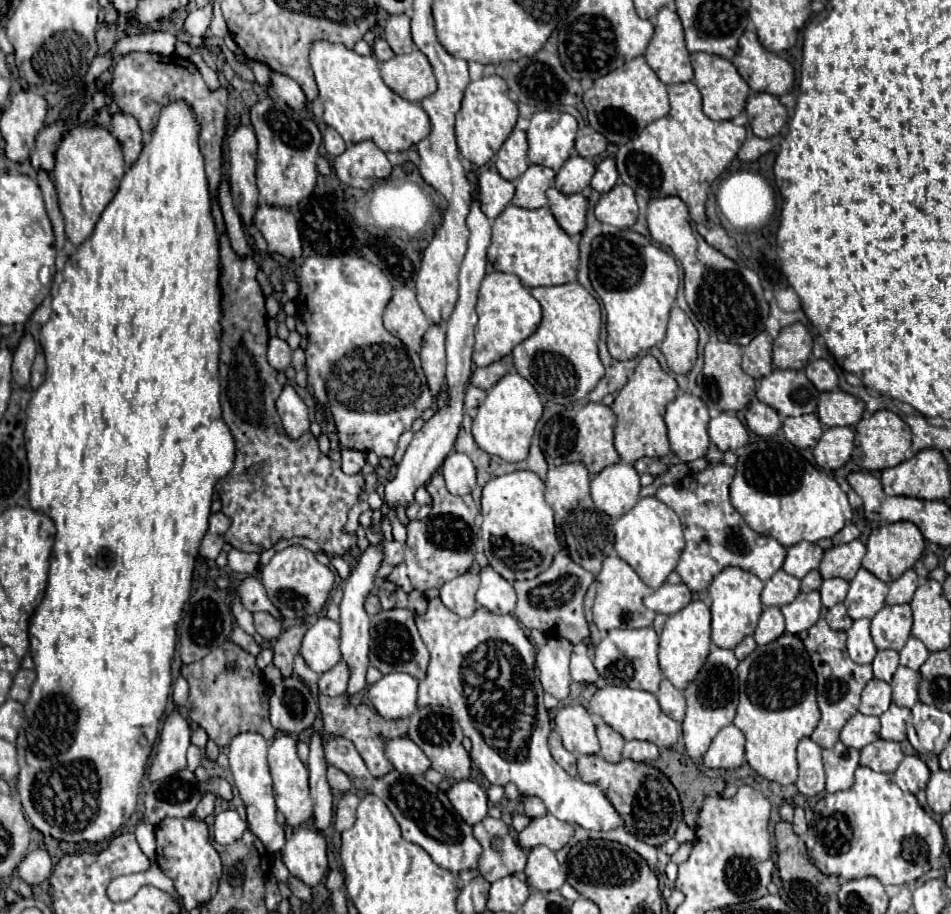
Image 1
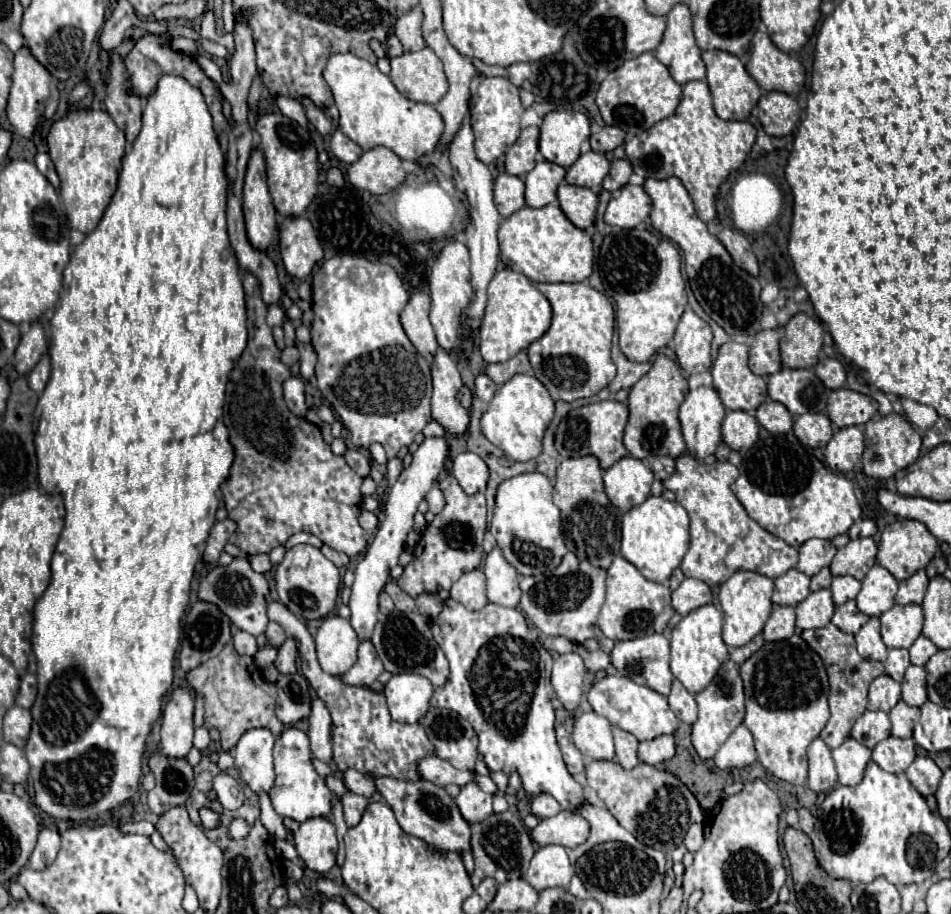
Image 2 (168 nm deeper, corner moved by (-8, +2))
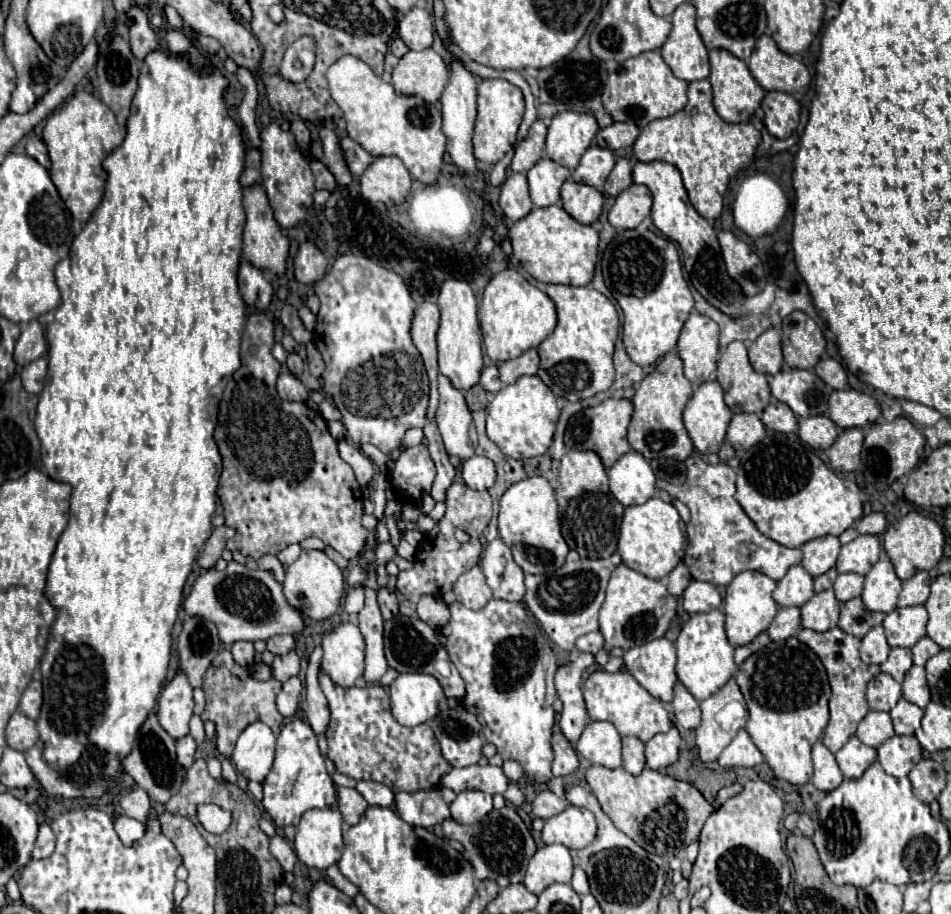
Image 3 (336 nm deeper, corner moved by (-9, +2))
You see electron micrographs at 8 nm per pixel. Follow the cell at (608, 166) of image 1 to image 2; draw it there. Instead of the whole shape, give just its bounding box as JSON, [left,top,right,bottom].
[604,159,632,193]

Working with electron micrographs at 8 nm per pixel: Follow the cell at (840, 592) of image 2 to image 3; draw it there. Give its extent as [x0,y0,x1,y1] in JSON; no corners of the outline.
[833,573,863,603]

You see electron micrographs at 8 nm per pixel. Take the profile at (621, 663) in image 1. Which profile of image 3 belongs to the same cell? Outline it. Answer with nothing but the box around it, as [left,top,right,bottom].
[623,639,675,701]

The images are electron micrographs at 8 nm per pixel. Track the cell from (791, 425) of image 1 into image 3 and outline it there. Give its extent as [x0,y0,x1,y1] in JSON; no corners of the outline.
[799,415,837,449]

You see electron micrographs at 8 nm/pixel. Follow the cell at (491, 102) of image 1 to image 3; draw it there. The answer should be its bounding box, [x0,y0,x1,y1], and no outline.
[473,79,525,165]

